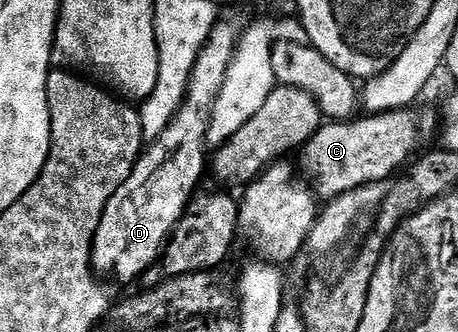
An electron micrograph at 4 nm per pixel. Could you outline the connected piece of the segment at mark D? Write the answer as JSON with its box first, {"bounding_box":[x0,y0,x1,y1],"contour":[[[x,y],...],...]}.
{"bounding_box":[93,20,239,281],"contour":[[[218,20],[191,71],[189,90],[185,92],[180,111],[173,116],[163,135],[152,138],[151,144],[135,163],[131,175],[127,175],[127,183],[123,183],[123,187],[111,195],[103,211],[103,219],[99,219],[99,227],[93,236],[94,273],[113,273],[117,281],[133,281],[160,262],[165,246],[173,235],[173,228],[189,208],[201,176],[204,173],[206,176],[205,136],[215,99],[219,99],[219,91],[223,91],[238,40],[239,28],[236,23]]]}

